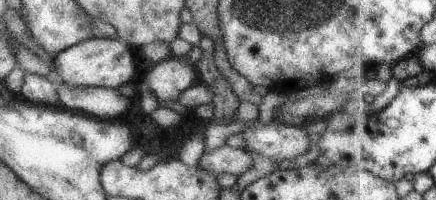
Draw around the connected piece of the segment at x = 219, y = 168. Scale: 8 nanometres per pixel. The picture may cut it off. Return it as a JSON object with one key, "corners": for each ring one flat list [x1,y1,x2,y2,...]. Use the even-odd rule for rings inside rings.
{"corners":[[222,145,206,152,199,160,199,166,218,175,222,172,239,177,252,168,252,154,246,148,239,150,229,145]]}

